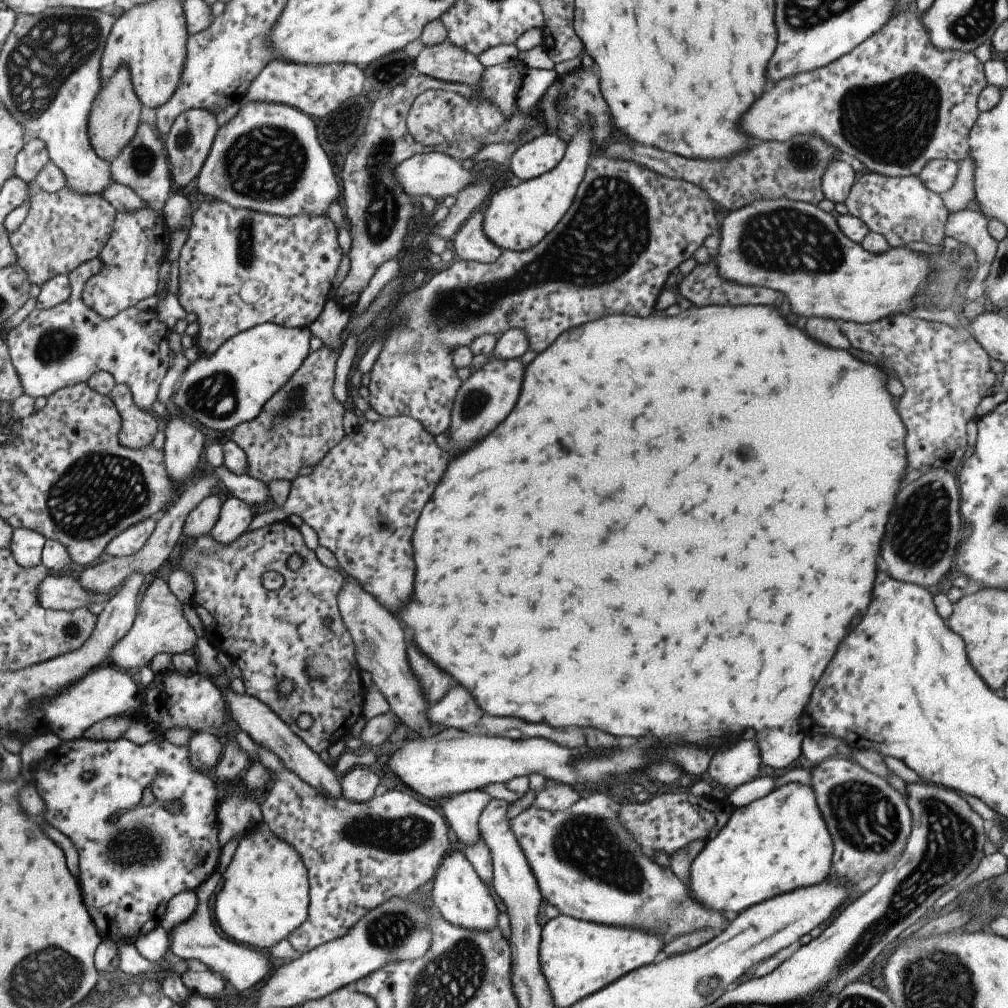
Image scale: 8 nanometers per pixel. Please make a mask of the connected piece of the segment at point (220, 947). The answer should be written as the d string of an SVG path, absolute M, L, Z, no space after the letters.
M213 874L213 878L209 878L203 886L199 886L199 890L197 890L199 908L197 908L195 914L192 914L189 920L180 922L177 926L168 930L170 932L171 950L182 959L207 966L223 975L236 990L247 990L247 988L255 986L267 974L267 960L259 952L255 952L251 948L245 948L241 944L237 946L237 942L233 942L229 938L221 940L221 934L217 932L219 928L214 919L211 918L211 910L209 910L209 902L211 902L215 890L217 888L221 890L220 887L219 874Z

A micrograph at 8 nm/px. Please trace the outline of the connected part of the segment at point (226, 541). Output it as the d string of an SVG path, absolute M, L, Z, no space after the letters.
M232 496L223 504L219 520L213 527L210 535L222 545L229 545L238 540L247 532L247 526L251 522L251 510L247 508L243 499Z

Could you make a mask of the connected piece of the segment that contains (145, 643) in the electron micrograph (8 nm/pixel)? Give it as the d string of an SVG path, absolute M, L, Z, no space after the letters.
M155 579L145 590L142 601L138 606L138 615L129 631L121 642L116 643L112 650L111 662L122 670L146 667L153 662L157 654L174 655L191 650L198 646L199 639L191 628L187 616L183 614L185 604L171 592L169 584L162 579Z

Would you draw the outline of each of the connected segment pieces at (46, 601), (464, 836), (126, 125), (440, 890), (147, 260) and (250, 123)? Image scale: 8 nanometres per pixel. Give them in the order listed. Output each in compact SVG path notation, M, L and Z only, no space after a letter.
M49 574L38 587L38 601L46 609L74 611L99 602L105 604L112 599L113 593L92 593L71 575Z
M467 791L439 801L449 828L455 832L457 840L464 845L477 840L477 819L483 807L492 798L487 792Z
M121 65L95 97L90 114L90 141L95 152L102 159L112 162L119 156L123 148L136 137L143 105L142 99L139 98L138 92L135 90L130 68L127 65Z
M448 850L441 857L431 884L430 895L433 908L448 922L469 930L490 931L496 925L495 902L489 895L487 885L473 870L465 855L457 850Z
M151 208L136 213L119 213L110 241L100 254L106 269L86 282L83 296L86 303L105 318L112 319L125 309L157 294L159 270L165 250L171 242L171 232Z
M263 101L246 102L246 105L240 106L238 113L228 123L220 126L209 158L205 161L196 182L196 190L203 194L203 196L211 198L213 201L230 204L236 209L247 209L254 213L277 215L280 217L293 217L301 213L305 213L306 215L326 214L327 207L331 204L331 200L335 200L339 194L339 190L337 189L337 182L335 181L335 176L333 176L331 164L317 141L315 126L311 118L307 117L305 113L297 110L295 107L284 105L283 103L266 103Z

